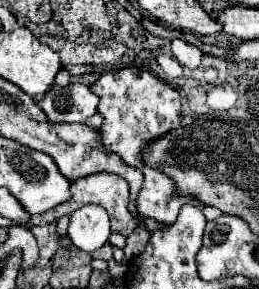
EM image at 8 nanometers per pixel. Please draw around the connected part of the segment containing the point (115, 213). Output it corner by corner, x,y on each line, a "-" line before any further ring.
100,172
100,174
92,174
92,176
86,176
86,178
80,178
80,180
74,180
72,182
72,198
68,202
62,202
60,206
44,212
44,214
32,215
28,228
32,226
38,226
38,224
46,224
46,222
52,222
52,220
58,220
60,216
64,214
72,214
74,210
86,206
86,204
98,204
98,206
104,206
106,212
110,214
110,220
112,220
112,232
122,232
124,236
130,236
134,230
138,228
146,228
148,232
158,232
160,228
166,230
170,228
168,224
160,224
158,220
152,220
152,218
144,218
142,214
132,214
128,210
128,200
130,200
130,188
128,184
116,176
116,174
110,174
110,172

